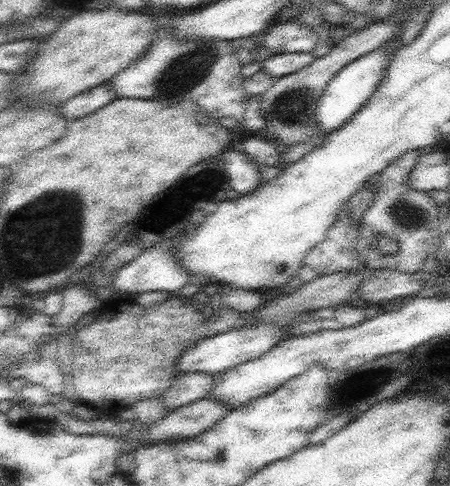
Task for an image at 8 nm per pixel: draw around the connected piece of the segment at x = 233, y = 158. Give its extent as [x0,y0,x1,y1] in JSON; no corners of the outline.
[222,146,263,196]

